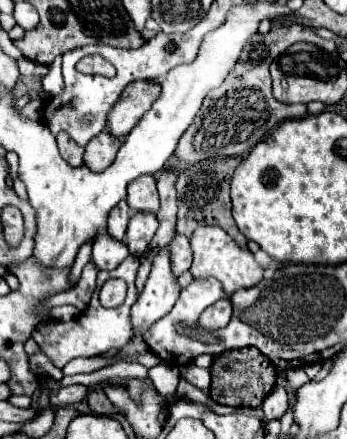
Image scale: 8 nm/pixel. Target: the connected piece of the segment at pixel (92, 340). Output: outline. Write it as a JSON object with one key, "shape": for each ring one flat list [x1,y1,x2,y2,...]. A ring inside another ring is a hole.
{"shape":[[127,256,115,270,109,272,99,272,97,276,97,290,93,292,93,298,87,306,85,312,81,312,75,320,71,322,55,322,55,320,47,320,41,322,37,326,37,330,33,330,31,338,39,344,41,352,49,356,49,360,53,360,53,364,57,368,63,368,69,360,73,358,93,358,93,356,103,356,111,350,123,348,131,338,133,338,133,326,131,326,131,316,129,310,137,300,137,286,135,286,135,276,139,270,139,258,137,256],[109,278,123,278,129,286,127,290,127,300,117,306,117,308,103,308,99,304,99,288,105,284,105,280]]}

